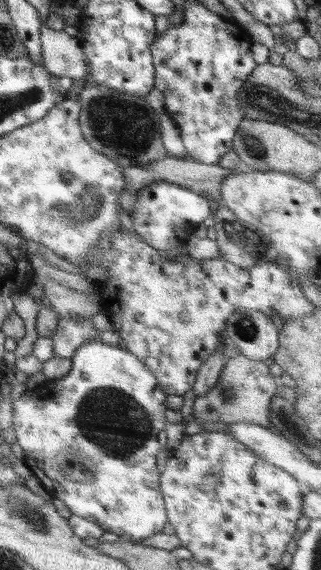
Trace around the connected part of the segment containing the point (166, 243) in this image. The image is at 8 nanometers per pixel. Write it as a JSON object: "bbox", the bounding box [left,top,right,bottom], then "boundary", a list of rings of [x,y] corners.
{"bbox":[129,180,214,254],"boundary":[[[164,180],[151,181],[137,191],[134,209],[129,214],[136,234],[153,249],[164,254],[173,247],[182,247],[181,230],[189,223],[201,223],[213,215],[214,209],[199,193]]]}

